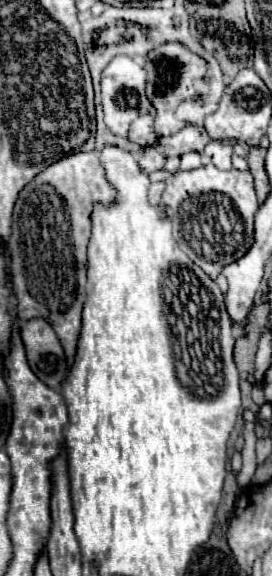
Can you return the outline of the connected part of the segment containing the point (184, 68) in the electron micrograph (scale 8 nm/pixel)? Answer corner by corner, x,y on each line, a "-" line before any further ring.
166,43
158,45
158,49
152,49
144,57
144,69
146,69
146,97
150,97
150,103
154,105
154,131
158,137
170,137
188,127
186,121
178,119
176,111
182,103
200,103
200,91
196,89
196,83
204,83
208,65
192,53
188,47
178,43

